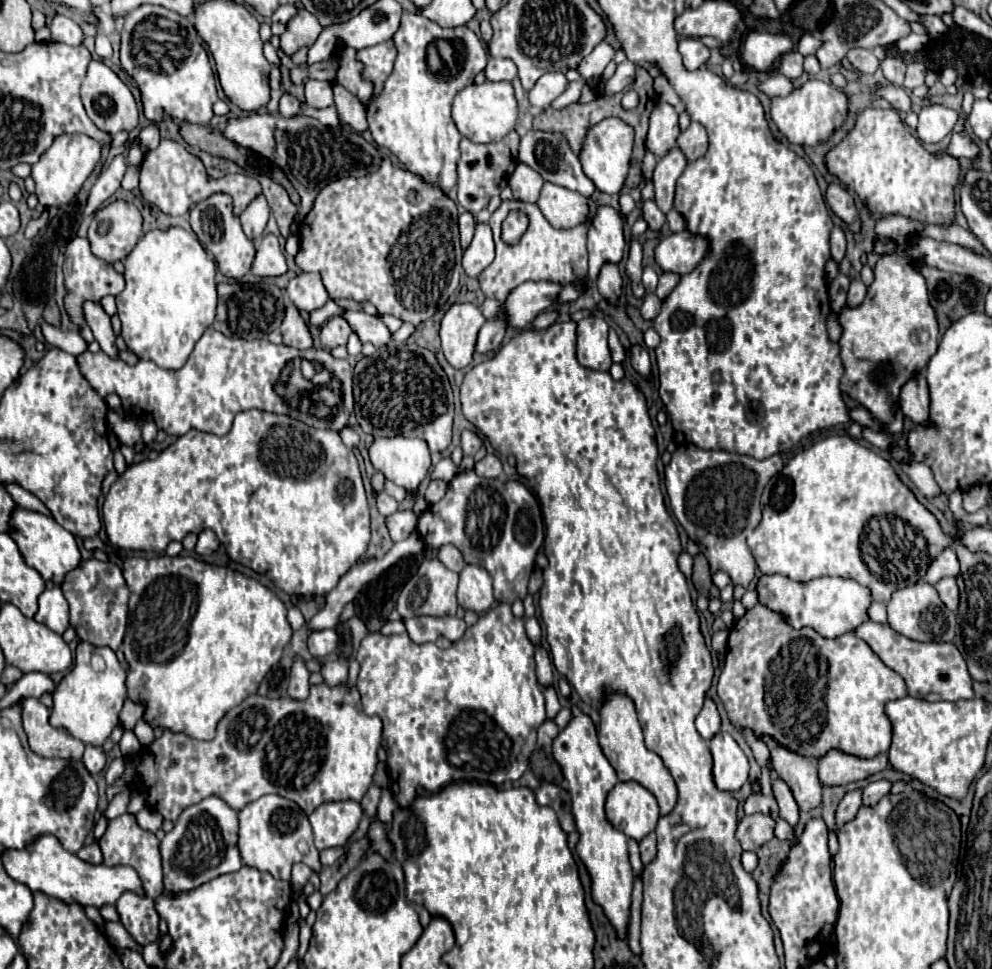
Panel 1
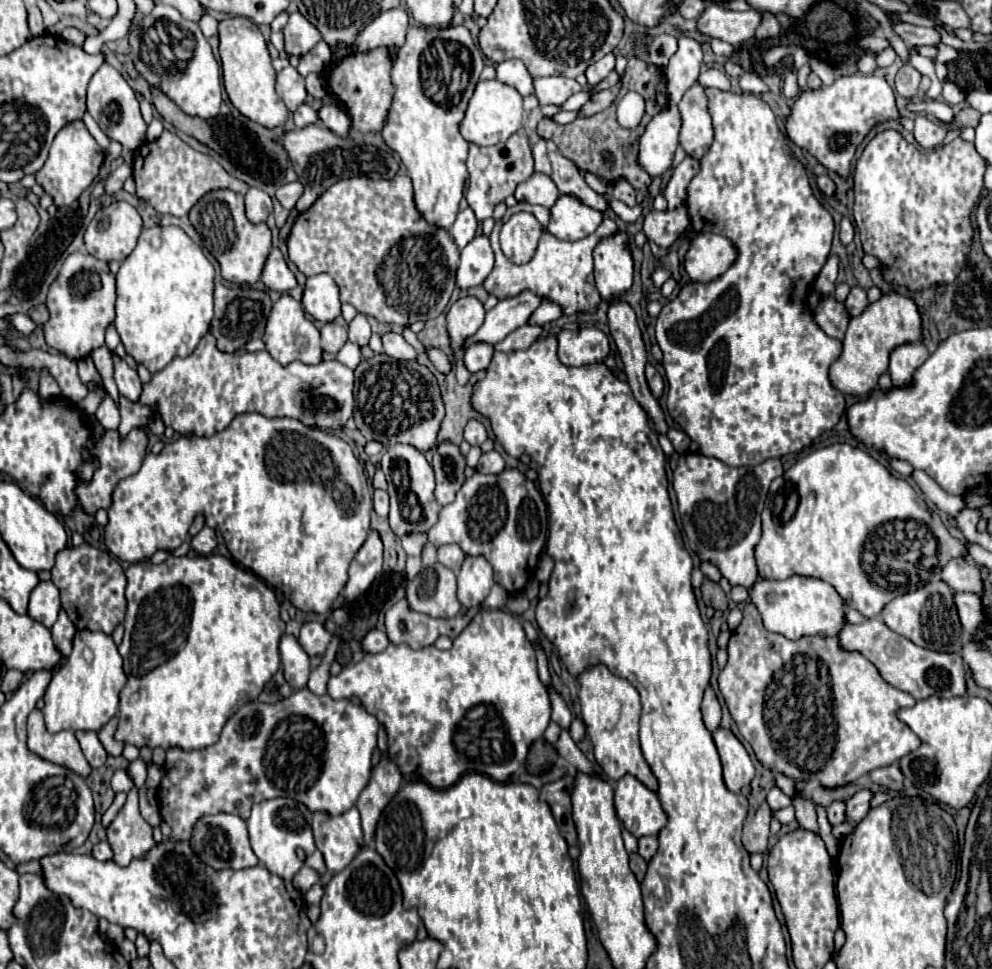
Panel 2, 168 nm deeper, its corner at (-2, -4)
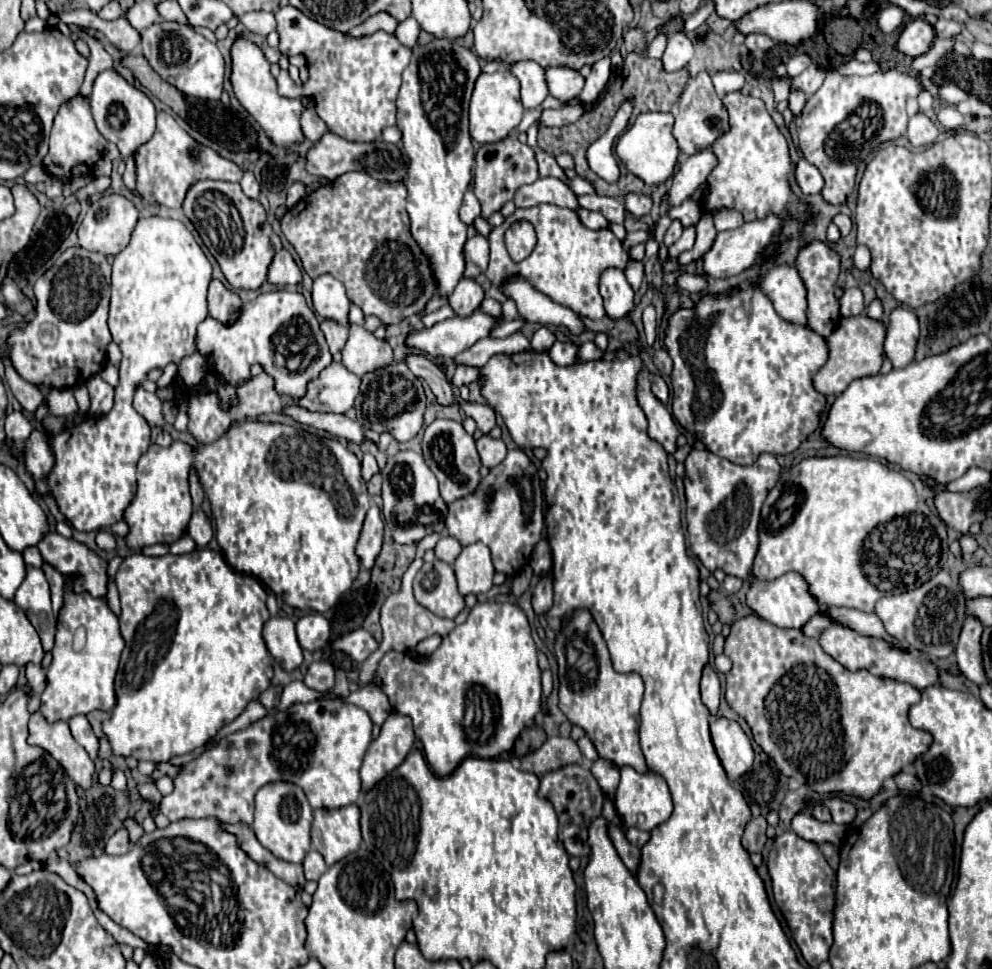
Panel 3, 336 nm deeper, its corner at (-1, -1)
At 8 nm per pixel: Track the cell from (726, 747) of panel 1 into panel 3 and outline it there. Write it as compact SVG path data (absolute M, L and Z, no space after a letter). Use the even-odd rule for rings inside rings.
M715 718L711 722L711 740L731 782L735 782L751 768L753 764L751 740L735 720Z

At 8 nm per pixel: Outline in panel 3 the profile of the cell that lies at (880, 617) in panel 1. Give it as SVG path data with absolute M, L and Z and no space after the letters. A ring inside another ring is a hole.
M815 614L813 618L809 618L805 624L803 624L803 628L801 628L801 632L805 634L805 636L813 636L813 638L817 638L827 626L831 626L833 622L827 622L827 618L823 618L823 614Z

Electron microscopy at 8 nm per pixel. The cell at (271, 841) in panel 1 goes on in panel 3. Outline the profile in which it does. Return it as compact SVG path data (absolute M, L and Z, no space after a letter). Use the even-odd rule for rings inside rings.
M269 782L255 796L255 820L251 824L257 840L271 850L277 858L287 862L303 862L311 848L311 822L313 810L303 790L291 782Z

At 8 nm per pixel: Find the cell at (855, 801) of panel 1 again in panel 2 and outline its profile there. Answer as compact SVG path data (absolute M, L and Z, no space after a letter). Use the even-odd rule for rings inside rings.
M844 801L832 803L832 805L826 809L826 813L828 813L830 825L840 825L840 823L844 823L844 821L848 819L848 817L846 817L846 803L844 803Z

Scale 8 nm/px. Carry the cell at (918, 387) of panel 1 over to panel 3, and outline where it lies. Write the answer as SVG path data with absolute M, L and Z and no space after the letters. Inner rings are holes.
M897 306L887 318L887 336L885 336L885 354L895 368L905 368L913 362L915 346L919 338L919 324L915 312L909 308Z

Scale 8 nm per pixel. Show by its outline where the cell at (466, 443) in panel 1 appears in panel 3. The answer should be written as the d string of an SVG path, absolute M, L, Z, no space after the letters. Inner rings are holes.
M457 398L457 402L467 412L467 416L471 416L477 422L477 428L483 434L487 434L495 426L495 410L489 404L473 404L473 402L465 402L461 398Z

